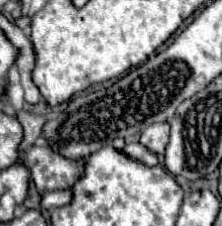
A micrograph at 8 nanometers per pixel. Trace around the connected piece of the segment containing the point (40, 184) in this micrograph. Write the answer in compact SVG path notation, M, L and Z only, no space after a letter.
M30 147L26 153L26 165L32 171L40 195L70 189L82 177L86 165L84 159L68 159L50 147Z

